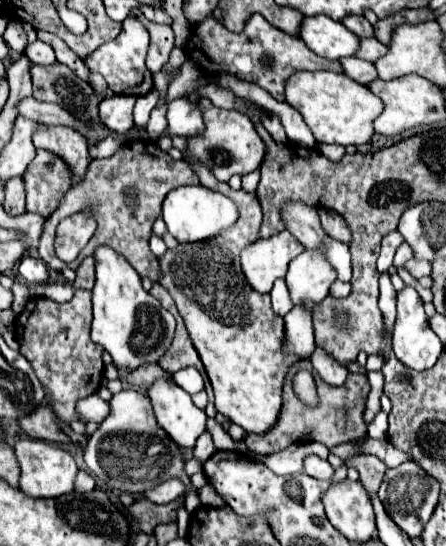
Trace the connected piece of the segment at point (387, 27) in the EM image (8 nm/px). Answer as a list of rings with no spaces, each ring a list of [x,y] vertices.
[[[389,16],[389,18],[383,18],[375,24],[375,38],[383,44],[389,44],[391,40],[391,34],[393,34],[393,28],[395,28],[395,16]]]

